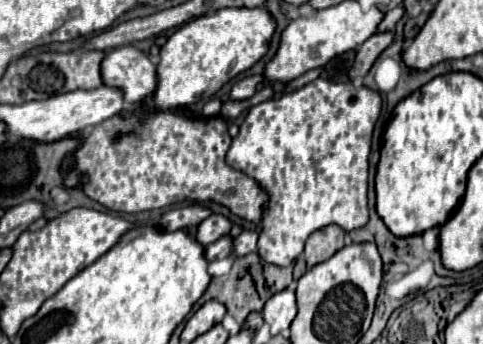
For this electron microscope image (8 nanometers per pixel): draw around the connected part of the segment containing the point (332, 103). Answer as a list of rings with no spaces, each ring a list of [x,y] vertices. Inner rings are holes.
[[[315,79],[299,91],[283,93],[281,97],[273,97],[249,109],[227,151],[227,163],[255,179],[269,195],[269,203],[263,207],[257,225],[257,253],[265,263],[279,267],[291,265],[299,257],[307,237],[321,227],[339,225],[345,231],[353,231],[367,225],[367,159],[379,113],[381,97],[377,91],[355,87],[353,83],[331,83],[325,79]]]

